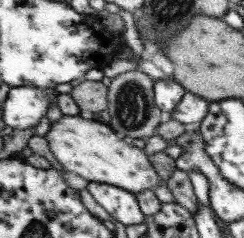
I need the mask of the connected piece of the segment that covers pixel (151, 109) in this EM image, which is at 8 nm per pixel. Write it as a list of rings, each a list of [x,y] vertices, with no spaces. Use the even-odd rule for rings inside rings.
[[[140,71],[123,72],[111,78],[106,91],[106,109],[109,113],[107,125],[127,139],[147,139],[154,135],[155,128],[164,120],[164,115],[155,105],[152,92],[154,80]]]

